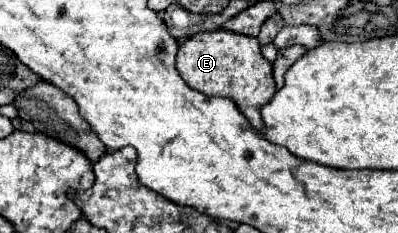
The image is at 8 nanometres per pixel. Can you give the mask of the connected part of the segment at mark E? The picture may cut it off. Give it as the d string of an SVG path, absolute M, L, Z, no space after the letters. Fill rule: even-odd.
M225 30L199 32L191 40L183 40L177 52L177 70L189 88L203 92L205 96L225 96L231 98L241 114L247 118L253 130L263 130L261 106L265 106L277 92L271 62L261 56L261 46L257 38L231 34Z

